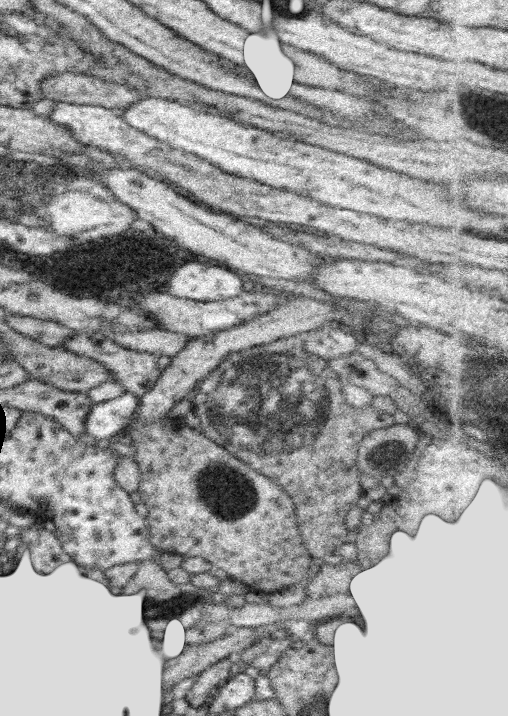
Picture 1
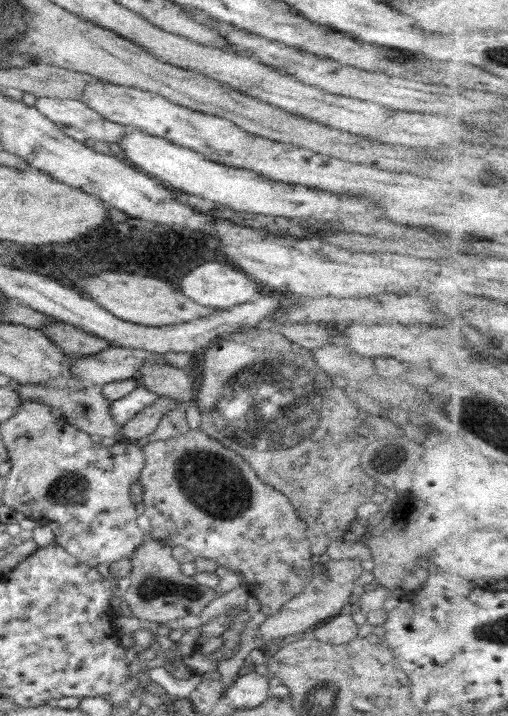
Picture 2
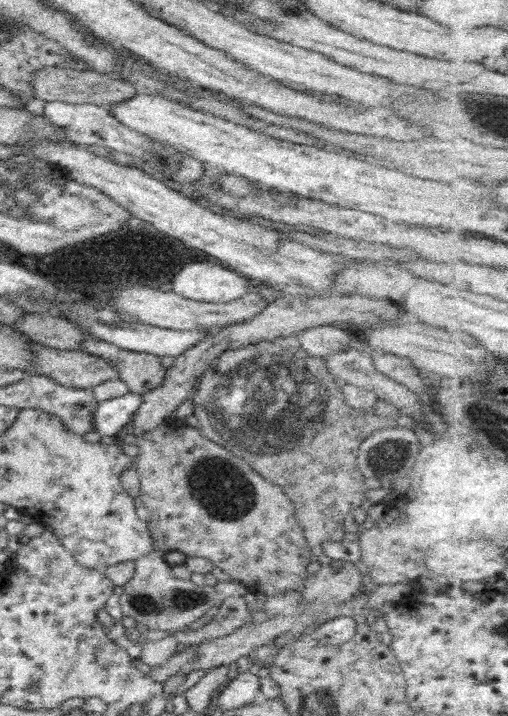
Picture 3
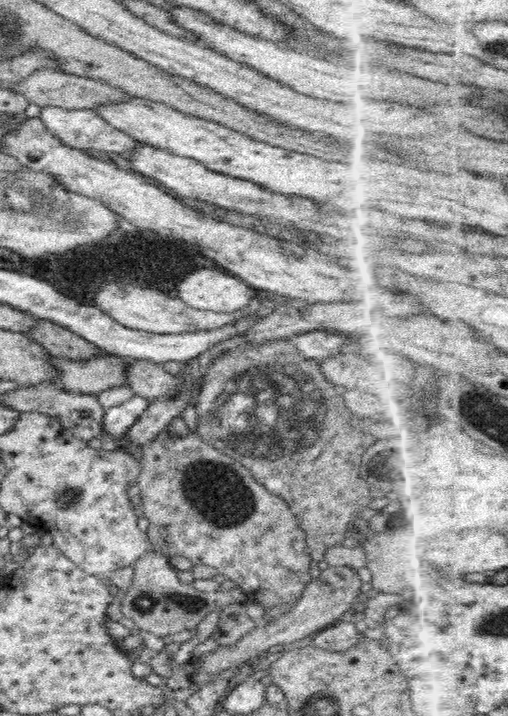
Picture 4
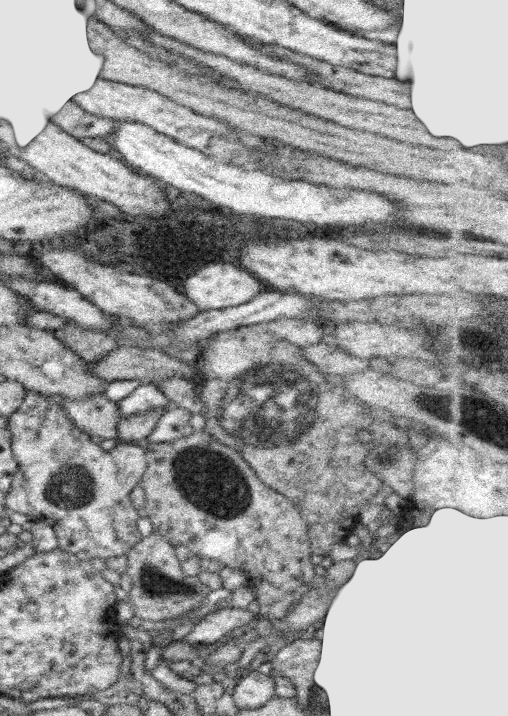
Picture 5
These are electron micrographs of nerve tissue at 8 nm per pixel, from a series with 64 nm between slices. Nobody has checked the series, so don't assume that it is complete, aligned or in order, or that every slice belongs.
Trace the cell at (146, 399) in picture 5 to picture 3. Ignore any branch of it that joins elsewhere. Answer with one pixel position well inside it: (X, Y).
(111, 416)

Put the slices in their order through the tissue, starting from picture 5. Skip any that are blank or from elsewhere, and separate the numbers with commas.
5, 2, 4, 3, 1

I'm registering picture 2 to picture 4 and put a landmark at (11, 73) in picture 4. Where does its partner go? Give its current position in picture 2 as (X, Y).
(11, 66)

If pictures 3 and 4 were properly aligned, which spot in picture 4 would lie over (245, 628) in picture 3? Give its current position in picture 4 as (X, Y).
(245, 635)

